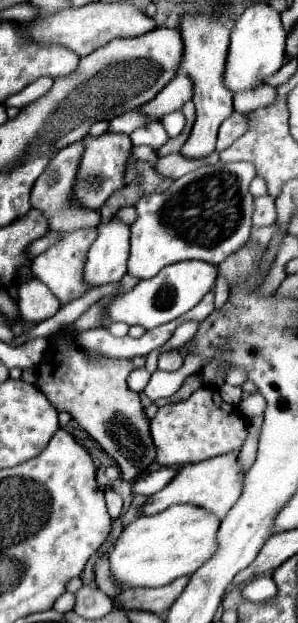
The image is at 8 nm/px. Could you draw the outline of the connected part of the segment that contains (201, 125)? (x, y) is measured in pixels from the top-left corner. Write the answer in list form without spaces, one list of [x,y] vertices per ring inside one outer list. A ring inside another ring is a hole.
[[[184,16],[182,18],[182,40],[184,40],[184,58],[180,64],[180,72],[192,76],[196,82],[194,106],[196,106],[196,124],[188,142],[182,146],[182,154],[188,158],[204,158],[216,148],[216,134],[220,124],[234,112],[232,94],[224,88],[224,60],[228,56],[228,32],[232,32],[234,20],[230,16]]]

